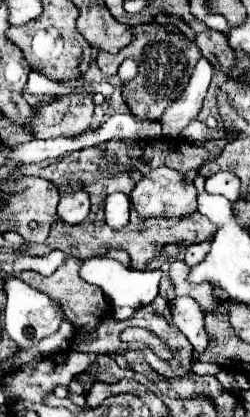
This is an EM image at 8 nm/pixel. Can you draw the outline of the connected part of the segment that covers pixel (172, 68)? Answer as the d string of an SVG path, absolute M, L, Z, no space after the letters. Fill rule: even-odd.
M159 22L135 26L135 40L125 50L121 50L117 56L105 54L101 60L101 54L103 52L99 52L99 56L97 56L97 66L103 72L111 72L113 62L121 64L121 58L135 58L139 72L131 82L123 84L121 92L123 92L123 100L127 102L131 114L137 118L143 118L143 120L161 118L169 100L177 98L185 90L185 86L191 78L191 72L193 72L197 60L201 58L201 52L197 50L197 46L193 42L189 42L189 38L185 38L185 34L181 34L181 30L177 30L177 26L161 26Z

